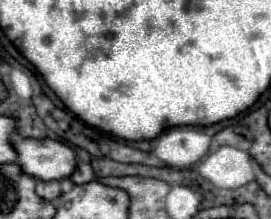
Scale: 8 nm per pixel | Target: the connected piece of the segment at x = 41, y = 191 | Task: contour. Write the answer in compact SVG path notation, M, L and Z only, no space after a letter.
M37 180L37 194L43 200L55 200L55 198L61 196L61 182L57 182L57 180L53 180L53 182Z

